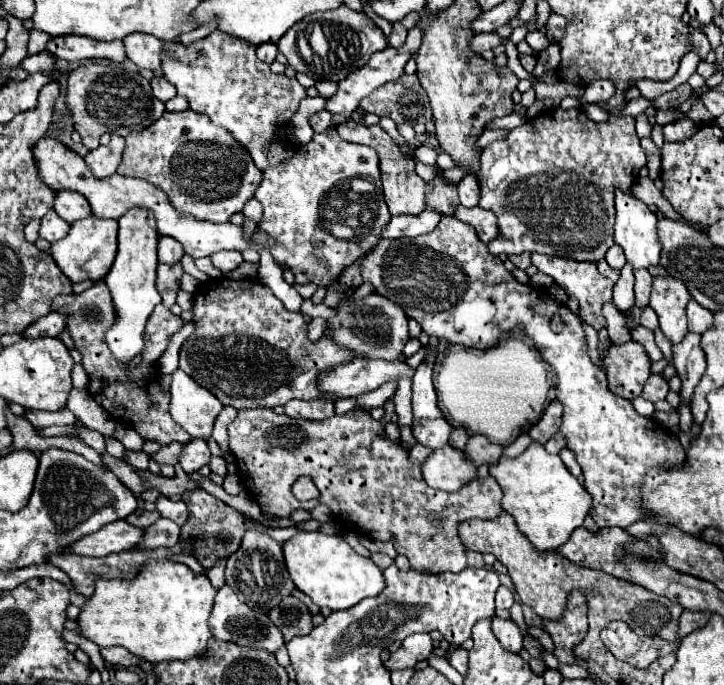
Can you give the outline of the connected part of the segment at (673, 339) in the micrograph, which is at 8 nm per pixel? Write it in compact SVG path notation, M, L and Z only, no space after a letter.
M657 276L651 290L651 308L659 316L661 332L671 344L679 344L687 334L685 306L691 300L689 290L677 278Z

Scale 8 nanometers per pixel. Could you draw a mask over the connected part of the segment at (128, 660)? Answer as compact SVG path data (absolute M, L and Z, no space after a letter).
M105 648L105 650L101 650L101 656L109 664L113 664L113 666L125 666L125 668L137 666L141 662L141 658L135 658L133 654L125 652L125 648Z

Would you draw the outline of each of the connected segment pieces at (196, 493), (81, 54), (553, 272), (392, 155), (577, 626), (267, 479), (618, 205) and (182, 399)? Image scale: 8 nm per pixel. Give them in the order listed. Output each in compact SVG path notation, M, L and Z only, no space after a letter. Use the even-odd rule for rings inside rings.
M195 488L195 490L187 490L181 500L185 504L189 504L189 522L185 522L181 526L181 540L183 538L193 538L197 540L197 548L195 548L195 558L203 564L205 570L209 570L211 566L215 566L215 562L219 558L225 558L229 554L233 554L239 544L241 538L245 534L245 526L243 526L243 516L241 512L237 512L235 508L227 506L225 502L217 500L215 496L207 494L203 488Z
M75 34L51 38L45 50L55 54L57 58L63 58L63 60L69 60L69 62L105 58L105 60L111 60L111 62L119 64L127 58L123 40L101 42L101 40L93 40L93 38L87 38L87 36L75 36Z
M533 252L531 254L531 262L533 266L551 276L565 292L569 298L575 298L579 302L579 316L591 324L593 328L603 328L605 326L605 318L601 314L601 306L605 302L611 300L611 290L613 290L613 282L603 278L599 272L597 272L597 266L593 262L575 262L575 260L569 260L569 258L561 258L561 256L543 256L543 254L537 254Z
M353 120L341 124L335 128L337 134L347 140L347 142L355 142L355 144L365 144L369 148L373 148L379 156L379 168L381 168L381 182L383 182L383 194L385 194L385 202L389 206L389 212L395 214L419 214L425 210L425 192L427 192L427 182L423 178L417 176L415 172L415 160L413 158L405 158L401 148L391 140L391 136L377 124L377 126L363 126L357 124Z
M571 592L567 600L567 612L561 620L543 620L545 630L555 642L555 656L561 664L573 664L573 646L585 638L587 632L587 602L581 592Z
M269 408L255 410L239 410L237 418L229 424L229 450L237 460L239 478L249 494L257 500L263 512L275 516L289 516L293 510L313 510L317 504L325 504L331 508L333 518L341 526L349 526L373 540L387 542L395 536L393 546L397 554L405 554L411 562L411 568L423 574L443 574L443 572L461 572L467 568L467 548L463 546L457 526L469 518L497 518L503 512L501 500L503 490L491 476L477 478L469 482L461 492L443 492L431 488L421 474L421 464L413 464L409 460L409 450L405 450L399 442L393 442L379 420L373 420L363 412L347 412L343 416L333 416L321 422L309 420L293 420L285 414L275 414ZM297 476L309 476L319 488L321 496L309 502L299 502L291 494L291 486ZM437 512L443 518L441 528L433 528L429 524L429 514Z
M617 188L615 192L615 210L617 210L617 220L615 220L615 244L619 244L627 256L627 262L635 268L651 268L659 266L659 254L661 254L661 244L657 240L657 218L653 212L647 210L647 206L637 200L633 194L625 194Z
M175 370L171 378L169 412L173 420L183 426L189 436L207 440L211 436L217 414L223 410L221 402L181 370Z

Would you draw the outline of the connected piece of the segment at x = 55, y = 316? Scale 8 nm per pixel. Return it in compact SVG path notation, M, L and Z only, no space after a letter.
M51 312L49 316L33 322L27 330L25 336L29 338L37 338L37 336L59 336L67 326L67 316L59 314L59 312Z

